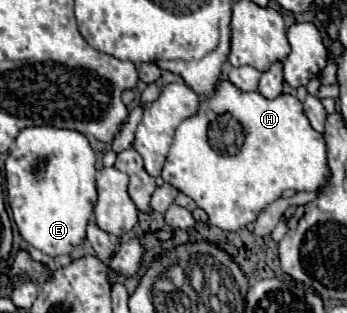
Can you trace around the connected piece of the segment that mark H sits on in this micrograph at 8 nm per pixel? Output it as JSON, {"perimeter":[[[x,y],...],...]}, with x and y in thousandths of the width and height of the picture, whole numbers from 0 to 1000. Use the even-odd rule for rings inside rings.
{"perimeter":[[[648,252],[631,259],[625,291],[608,316],[585,316],[573,361],[550,380],[533,380],[510,406],[499,463],[487,476],[470,534],[476,585],[545,623],[602,687],[602,712],[648,738],[689,738],[712,712],[729,712],[741,700],[741,681],[764,668],[775,649],[798,642],[821,604],[850,604],[850,610],[925,604],[937,591],[942,553],[948,540],[942,540],[937,444],[925,425],[902,419],[867,342],[867,323],[856,310],[816,297],[798,316],[764,316],[741,291],[700,297]],[[637,355],[660,355],[695,393],[695,406],[706,406],[706,457],[695,463],[695,482],[683,482],[683,495],[625,495],[625,482],[602,470],[602,444],[591,444],[591,419],[602,412],[602,393],[614,393],[614,380],[625,380]]]}

